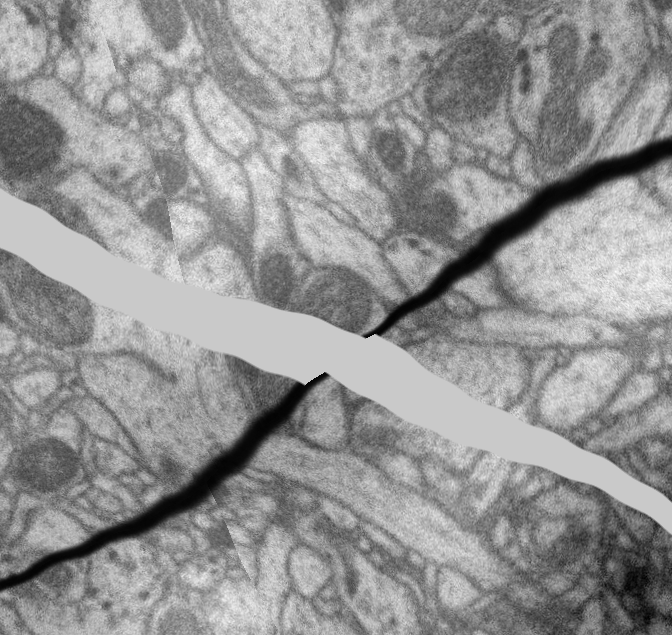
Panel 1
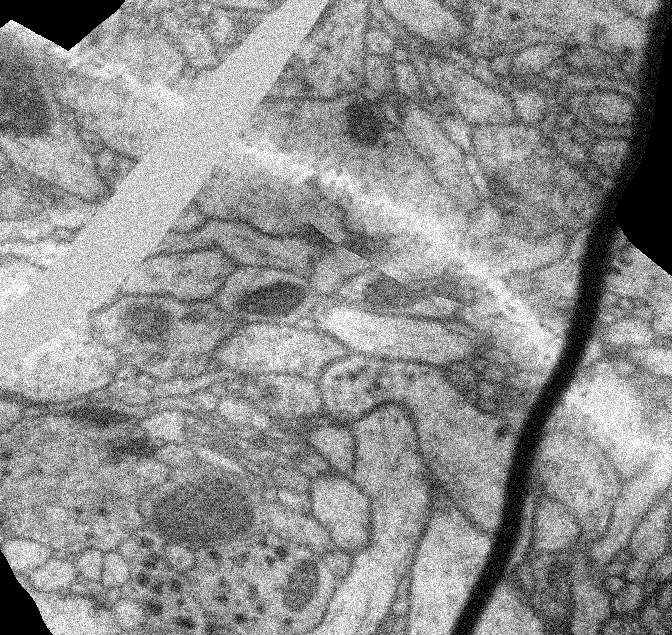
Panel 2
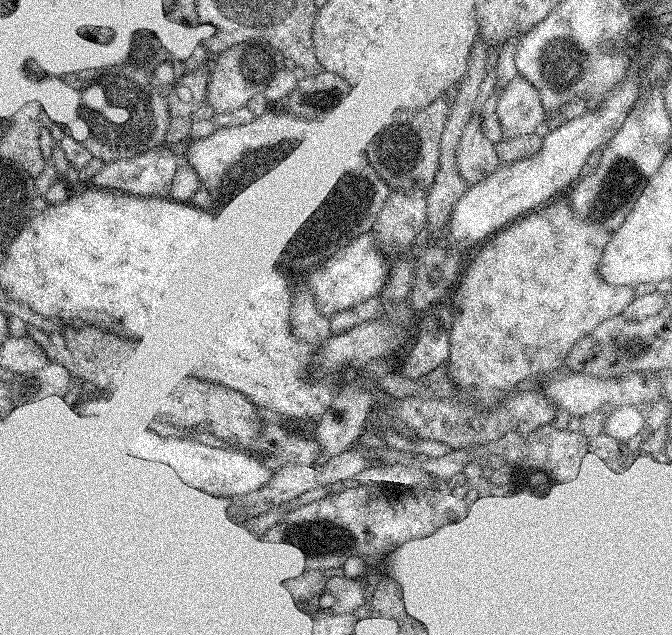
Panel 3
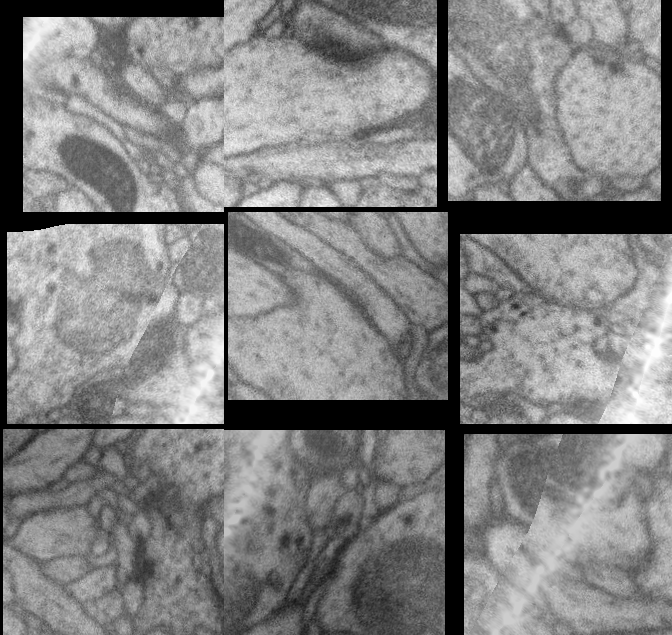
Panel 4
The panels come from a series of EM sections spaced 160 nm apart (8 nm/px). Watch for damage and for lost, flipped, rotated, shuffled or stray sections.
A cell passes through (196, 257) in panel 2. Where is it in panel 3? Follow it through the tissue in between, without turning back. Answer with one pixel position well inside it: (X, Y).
(519, 108)

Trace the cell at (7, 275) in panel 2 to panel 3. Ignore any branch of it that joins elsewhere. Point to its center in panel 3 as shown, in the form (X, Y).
(375, 28)

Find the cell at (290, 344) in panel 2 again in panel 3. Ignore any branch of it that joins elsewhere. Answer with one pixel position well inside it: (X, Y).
(405, 149)

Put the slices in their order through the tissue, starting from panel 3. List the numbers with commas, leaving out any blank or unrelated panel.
3, 4, 1, 2

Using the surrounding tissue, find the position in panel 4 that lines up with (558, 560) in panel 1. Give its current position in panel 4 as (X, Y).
(90, 546)

